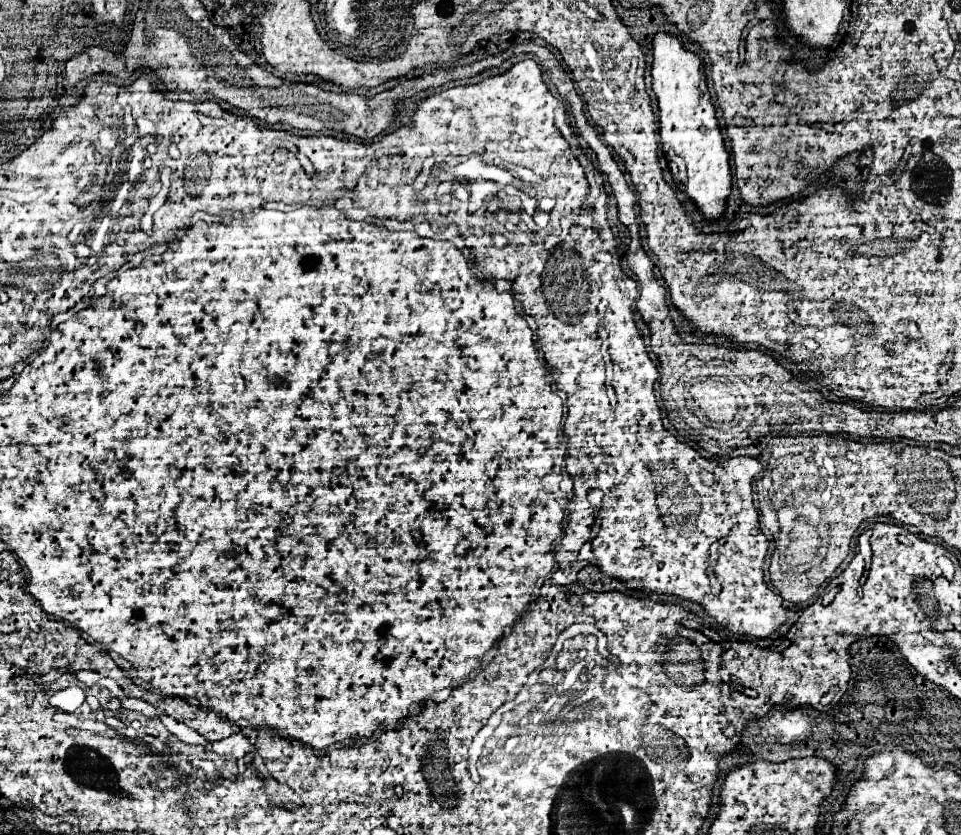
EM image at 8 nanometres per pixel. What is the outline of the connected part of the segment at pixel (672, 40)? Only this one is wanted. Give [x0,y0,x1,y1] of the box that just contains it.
[652,31,732,221]

